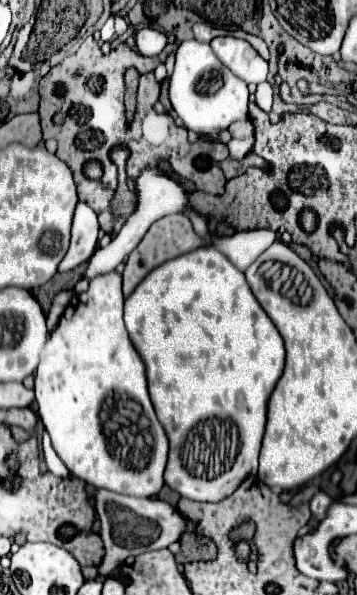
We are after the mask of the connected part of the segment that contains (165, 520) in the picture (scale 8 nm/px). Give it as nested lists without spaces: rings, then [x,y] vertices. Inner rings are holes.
[[[95,488],[93,494],[93,508],[101,522],[101,540],[105,546],[105,558],[99,566],[99,574],[109,576],[115,568],[119,568],[129,556],[139,556],[149,550],[161,550],[167,548],[171,542],[179,540],[179,536],[185,530],[183,516],[167,502],[159,498],[133,498],[133,496],[121,496],[103,488]],[[119,508],[119,518],[117,516]]]

